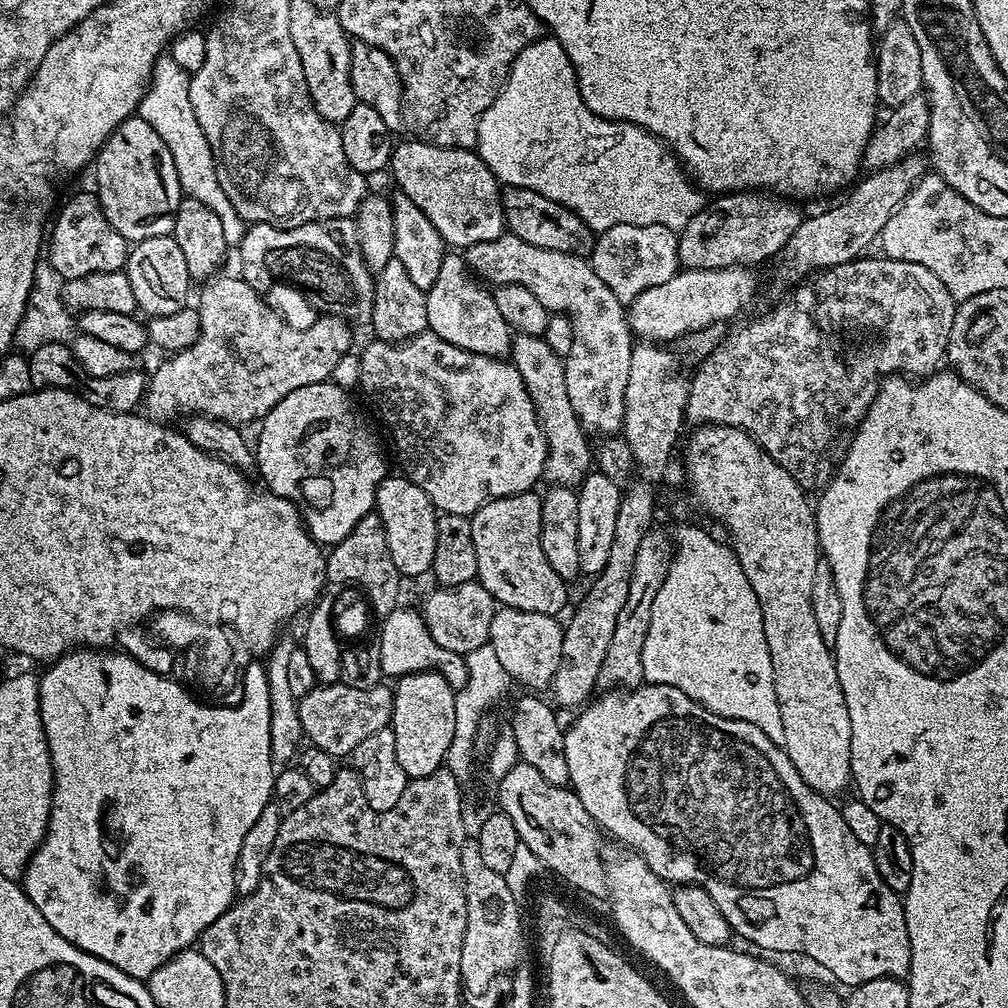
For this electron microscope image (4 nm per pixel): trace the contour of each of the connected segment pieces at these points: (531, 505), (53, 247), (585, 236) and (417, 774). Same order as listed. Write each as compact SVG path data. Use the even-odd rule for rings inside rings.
M535 491L519 492L491 500L470 517L474 530L474 555L478 558L476 580L496 600L497 605L514 607L522 611L533 611L554 617L561 615L568 600L569 585L546 562L542 550L542 502Z
M95 191L80 192L60 208L56 225L51 225L50 239L46 244L46 260L52 263L61 281L82 278L85 274L98 274L102 270L119 272L128 263L130 242L106 218L100 198Z
M505 187L500 193L504 222L511 235L522 238L522 242L530 242L530 246L542 246L544 250L562 250L575 252L577 256L587 257L592 251L594 233L591 228L558 202L550 202L550 198L542 198L534 190Z
M431 670L415 672L395 681L390 727L398 763L406 770L409 780L426 778L426 774L434 774L434 770L445 767L447 750L454 739L456 693L457 689L452 688L442 674Z

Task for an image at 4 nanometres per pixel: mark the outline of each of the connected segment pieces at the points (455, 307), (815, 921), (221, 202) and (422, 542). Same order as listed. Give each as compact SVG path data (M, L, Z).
M445 255L442 267L438 270L438 279L426 295L429 332L474 354L504 358L511 353L513 330L498 311L492 292L473 275L463 255Z
M645 682L624 695L601 696L604 696L601 700L593 699L583 709L585 712L572 725L567 725L564 733L568 784L578 794L582 806L586 806L590 818L597 826L605 833L610 832L617 836L624 843L621 845L640 855L661 880L676 886L694 884L710 894L710 898L714 898L714 906L718 906L733 933L768 952L801 952L814 963L821 964L834 979L841 980L847 986L870 982L874 978L908 976L912 955L903 899L897 892L890 890L886 882L882 882L871 847L854 838L853 831L843 821L841 809L829 797L818 794L813 788L806 786L806 782L802 782L802 774L794 770L794 762L790 762L781 745L770 742L770 738L766 738L766 734L762 734L762 730L758 730L758 726L750 722L731 720L706 710L674 686Z
M161 55L152 71L151 85L144 93L144 97L140 99L138 114L143 120L150 122L150 126L154 126L154 130L158 130L158 138L162 138L162 142L166 142L166 150L170 150L170 158L174 158L174 170L178 170L181 193L187 199L202 202L202 206L214 210L214 214L218 214L218 218L222 222L222 231L226 234L226 242L230 246L238 246L244 237L246 222L236 213L234 205L230 203L230 198L226 198L226 190L222 190L222 182L218 182L218 170L214 162L214 154L210 150L210 142L206 140L202 126L198 126L198 117L194 115L194 106L190 106L191 81L192 77L189 72L182 70L182 66L178 66L178 62L174 62L171 55Z
M389 474L376 491L374 512L380 516L385 528L386 541L389 542L391 557L404 578L431 573L434 562L434 546L436 545L436 517L437 509L433 508L430 498L414 482L410 482L403 474Z

